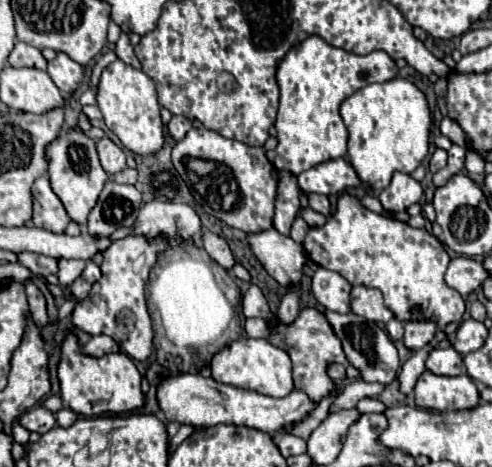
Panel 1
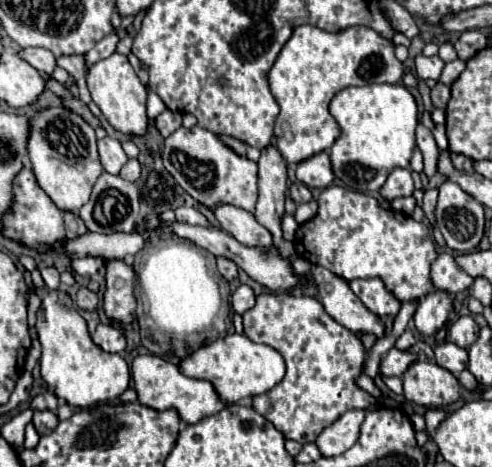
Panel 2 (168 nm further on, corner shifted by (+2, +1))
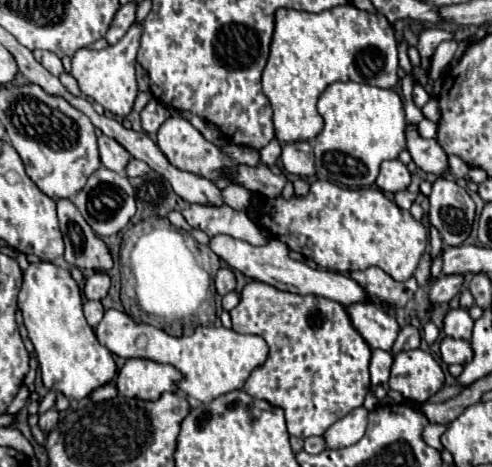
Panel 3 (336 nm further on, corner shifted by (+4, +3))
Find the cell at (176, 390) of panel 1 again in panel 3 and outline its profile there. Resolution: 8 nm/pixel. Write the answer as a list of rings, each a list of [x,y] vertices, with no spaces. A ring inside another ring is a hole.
[[[128,359],[116,377],[118,395],[154,401],[164,391],[176,391],[182,375],[172,365],[154,363],[148,359]]]

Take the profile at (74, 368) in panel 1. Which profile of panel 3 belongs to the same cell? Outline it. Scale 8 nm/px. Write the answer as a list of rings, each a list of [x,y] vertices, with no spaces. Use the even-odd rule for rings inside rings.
[[[48,261],[30,263],[24,271],[18,309],[24,319],[28,337],[40,361],[42,381],[48,389],[64,393],[68,399],[84,399],[96,387],[116,377],[112,353],[102,347],[82,313],[82,293],[68,269]]]

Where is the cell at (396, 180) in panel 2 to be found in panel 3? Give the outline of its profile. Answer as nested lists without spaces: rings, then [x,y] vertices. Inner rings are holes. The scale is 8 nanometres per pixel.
[[[398,159],[384,161],[380,165],[380,175],[376,179],[376,185],[386,193],[404,191],[410,185],[410,171]]]

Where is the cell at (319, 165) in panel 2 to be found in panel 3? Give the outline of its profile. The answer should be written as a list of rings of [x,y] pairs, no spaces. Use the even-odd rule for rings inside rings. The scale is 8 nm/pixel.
[[[296,141],[296,143],[284,143],[280,161],[284,169],[298,177],[310,177],[314,175],[314,153],[312,145],[308,141]]]

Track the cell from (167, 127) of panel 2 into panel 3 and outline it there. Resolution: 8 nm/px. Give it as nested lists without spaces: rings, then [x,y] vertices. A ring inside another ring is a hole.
[[[150,99],[148,105],[142,109],[140,119],[142,119],[142,127],[146,133],[156,133],[158,127],[170,117],[170,109],[166,105],[162,105],[158,99]]]

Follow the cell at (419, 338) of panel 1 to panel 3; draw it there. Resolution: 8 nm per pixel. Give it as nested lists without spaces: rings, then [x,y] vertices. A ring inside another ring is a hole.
[[[444,275],[444,277],[438,277],[438,279],[432,283],[430,301],[432,301],[434,305],[448,303],[454,295],[460,293],[462,283],[464,283],[464,275]]]

